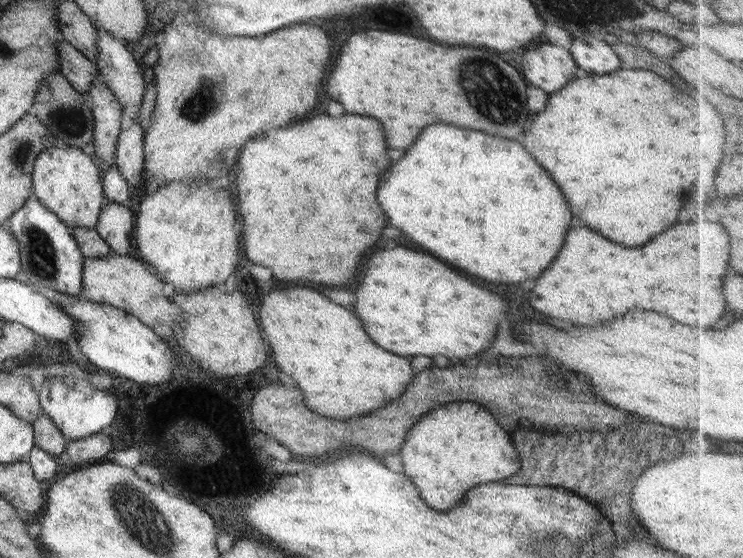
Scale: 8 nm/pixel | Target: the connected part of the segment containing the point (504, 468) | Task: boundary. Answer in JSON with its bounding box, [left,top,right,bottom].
[400,401,520,510]

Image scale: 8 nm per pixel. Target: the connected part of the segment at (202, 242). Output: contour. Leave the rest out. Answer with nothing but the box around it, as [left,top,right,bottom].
[132,178,240,292]

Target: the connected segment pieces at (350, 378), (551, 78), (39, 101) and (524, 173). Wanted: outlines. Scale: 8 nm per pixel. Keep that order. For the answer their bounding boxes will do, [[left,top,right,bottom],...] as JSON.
[[258,286,415,420],[520,44,578,94],[29,71,94,148],[376,124,570,284]]

